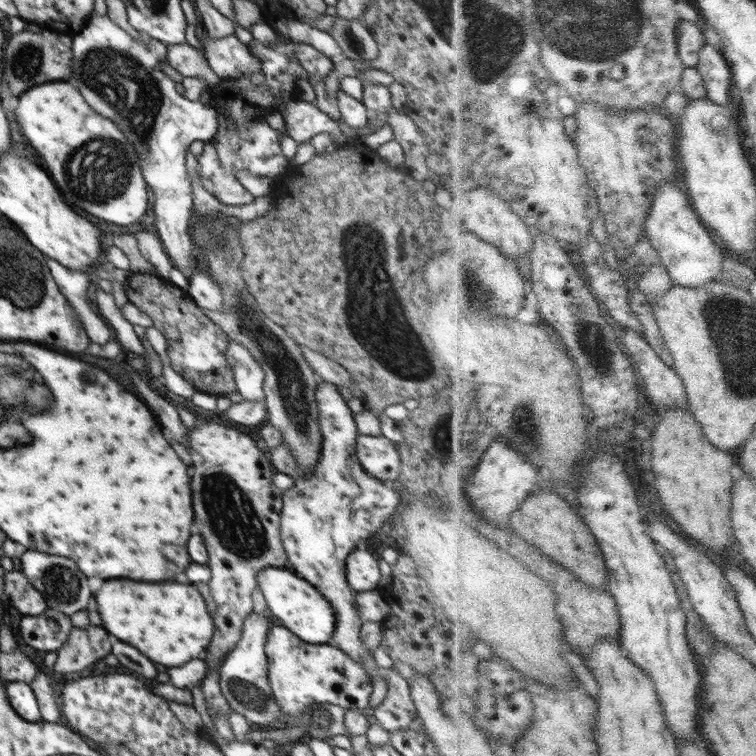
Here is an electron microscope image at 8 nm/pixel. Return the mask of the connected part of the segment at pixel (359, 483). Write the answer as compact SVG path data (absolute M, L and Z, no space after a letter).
M320 381L315 390L315 399L323 438L315 469L309 475L301 475L297 460L286 443L281 443L268 454L275 471L294 478L294 485L283 492L280 519L281 542L288 560L287 567L300 579L314 585L334 608L337 621L329 644L358 661L372 686L375 677L381 678L388 685L385 671L377 666L372 651L366 649L360 639L362 622L356 609L356 592L349 587L345 565L350 552L360 548L362 540L368 540L380 532L382 525L398 510L402 499L394 489L388 489L383 481L370 476L356 458L355 440L359 430L352 409L336 385Z

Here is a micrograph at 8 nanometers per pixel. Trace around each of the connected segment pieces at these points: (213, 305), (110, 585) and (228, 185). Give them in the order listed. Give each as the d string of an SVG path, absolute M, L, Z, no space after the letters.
M194 268L187 280L189 287L186 292L199 308L220 310L223 304L222 292L217 283L209 277L205 269Z
M108 580L94 596L102 626L138 648L152 662L164 666L180 666L200 654L210 644L214 634L212 618L206 610L204 598L190 584L144 584L134 580Z
M205 142L202 157L196 157L200 163L200 180L202 187L217 198L221 204L242 206L250 204L255 197L242 186L235 175L230 174L222 166L214 144Z

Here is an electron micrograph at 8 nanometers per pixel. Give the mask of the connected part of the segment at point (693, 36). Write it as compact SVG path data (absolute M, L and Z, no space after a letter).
M684 19L679 24L680 58L683 58L687 67L700 65L700 55L710 41L702 27L696 26L694 22Z

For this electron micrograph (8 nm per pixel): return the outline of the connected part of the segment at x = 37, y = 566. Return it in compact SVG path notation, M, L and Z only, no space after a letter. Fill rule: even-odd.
M31 549L21 550L20 560L22 561L21 572L28 582L42 594L48 608L68 616L90 608L88 604L91 604L92 592L88 586L88 578L78 570L78 566L72 560L60 558L60 556L48 556L48 554ZM80 580L82 580L82 586L80 586Z

